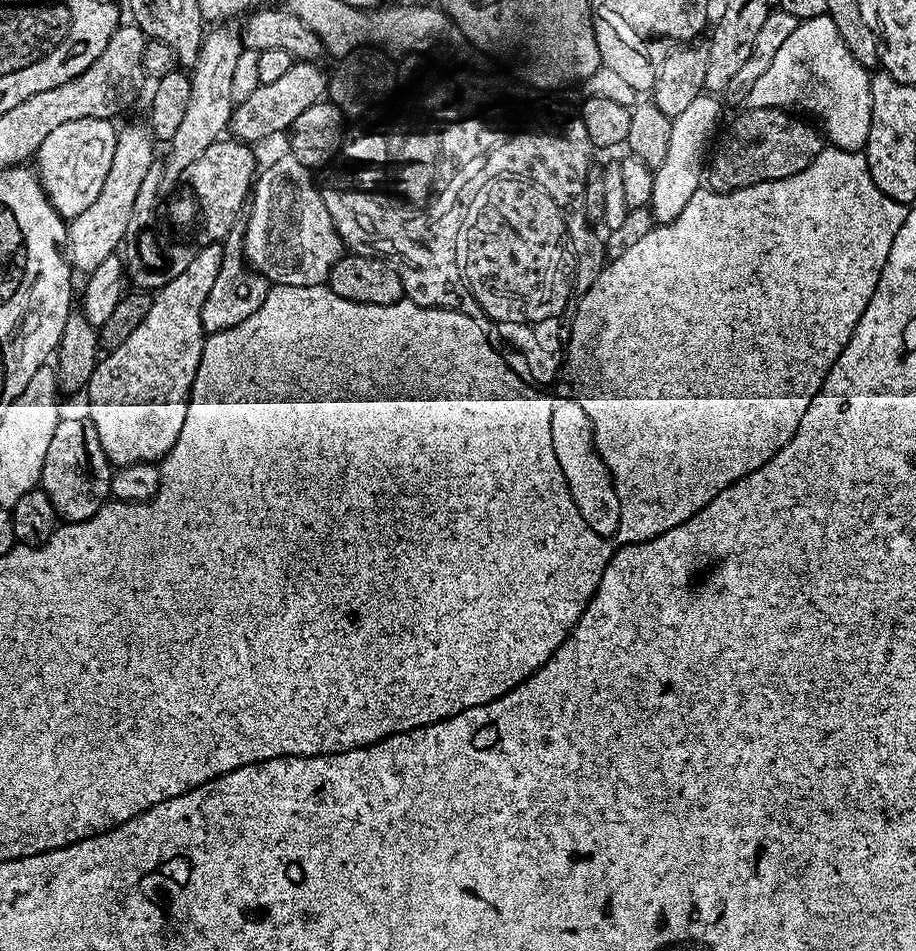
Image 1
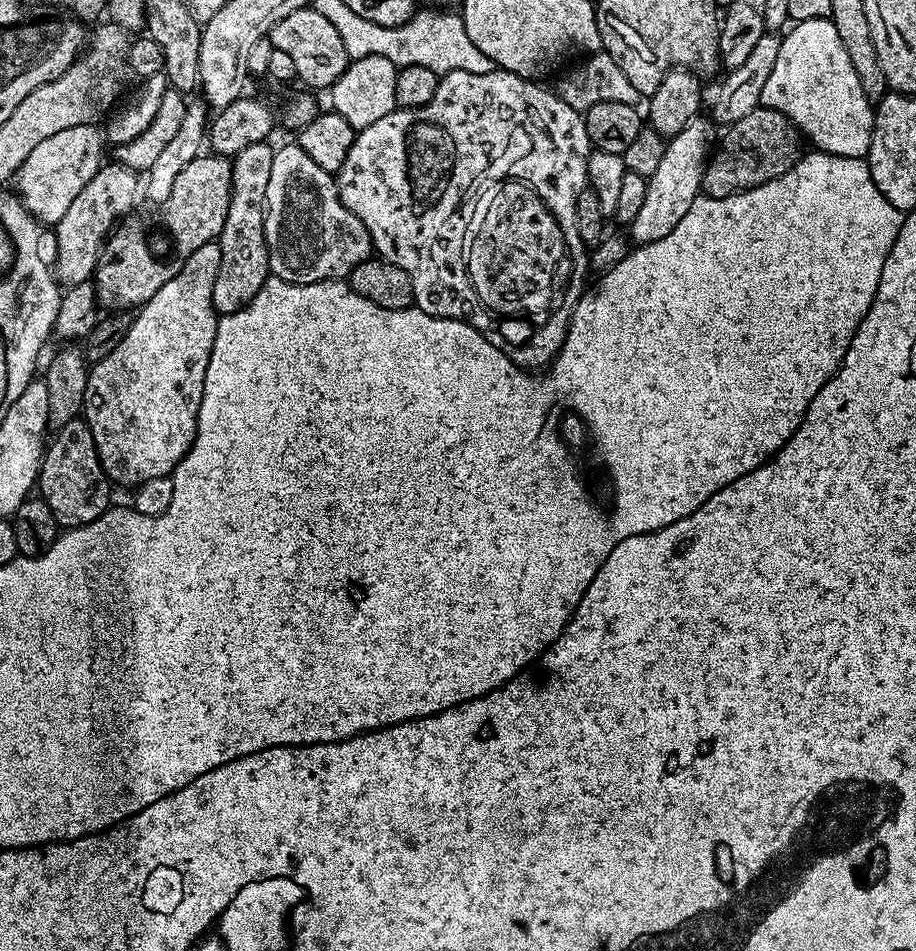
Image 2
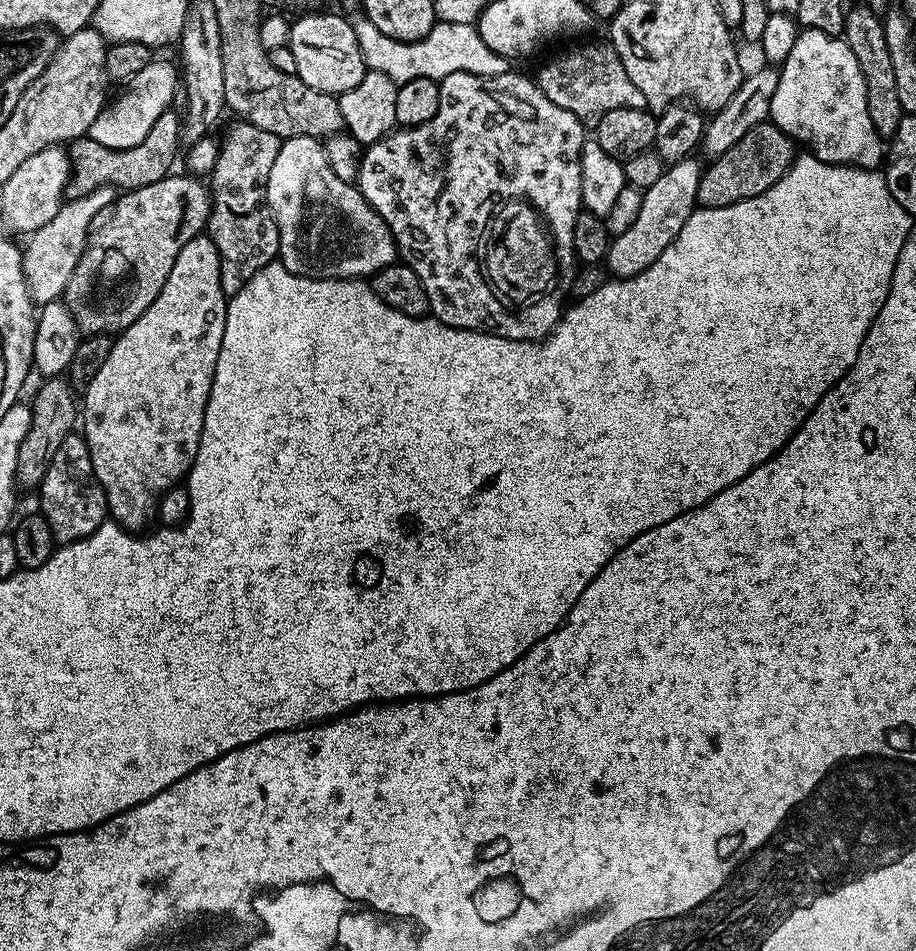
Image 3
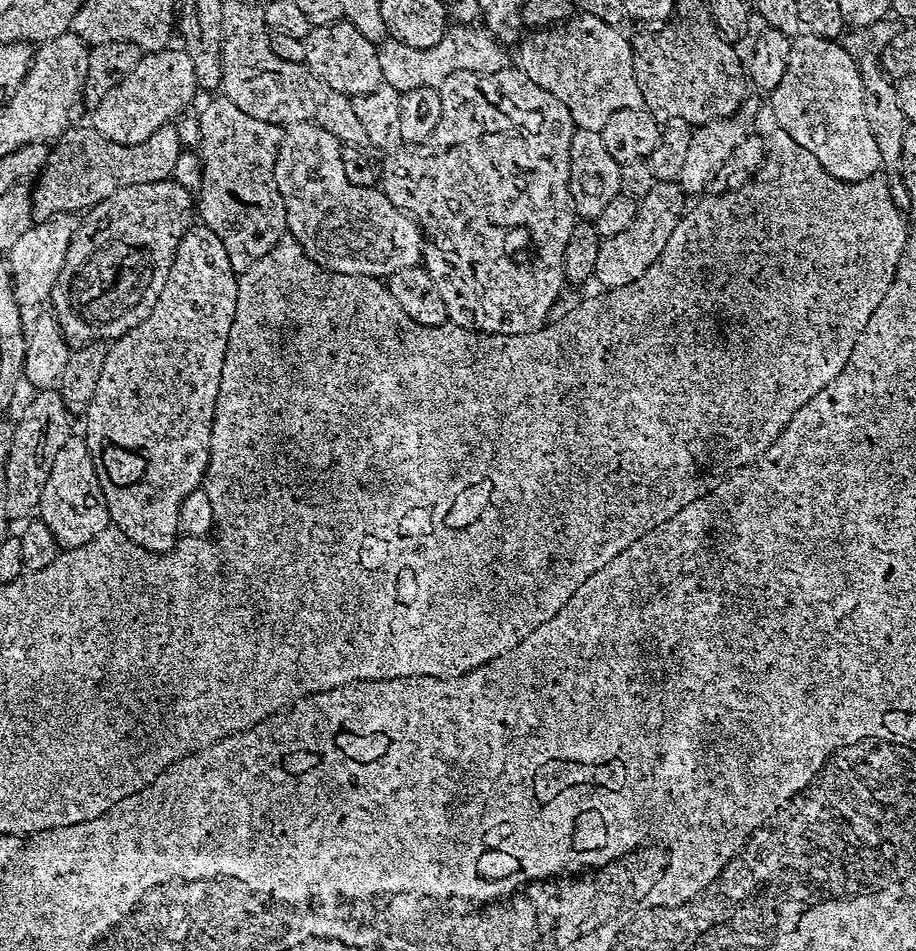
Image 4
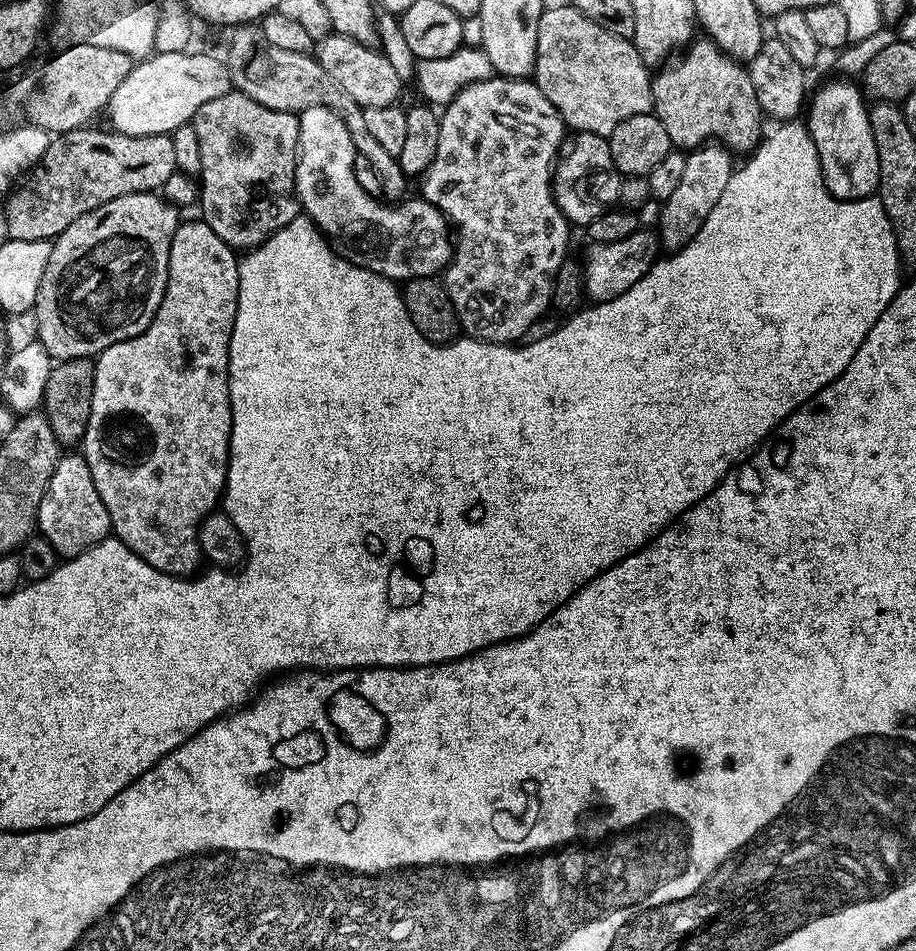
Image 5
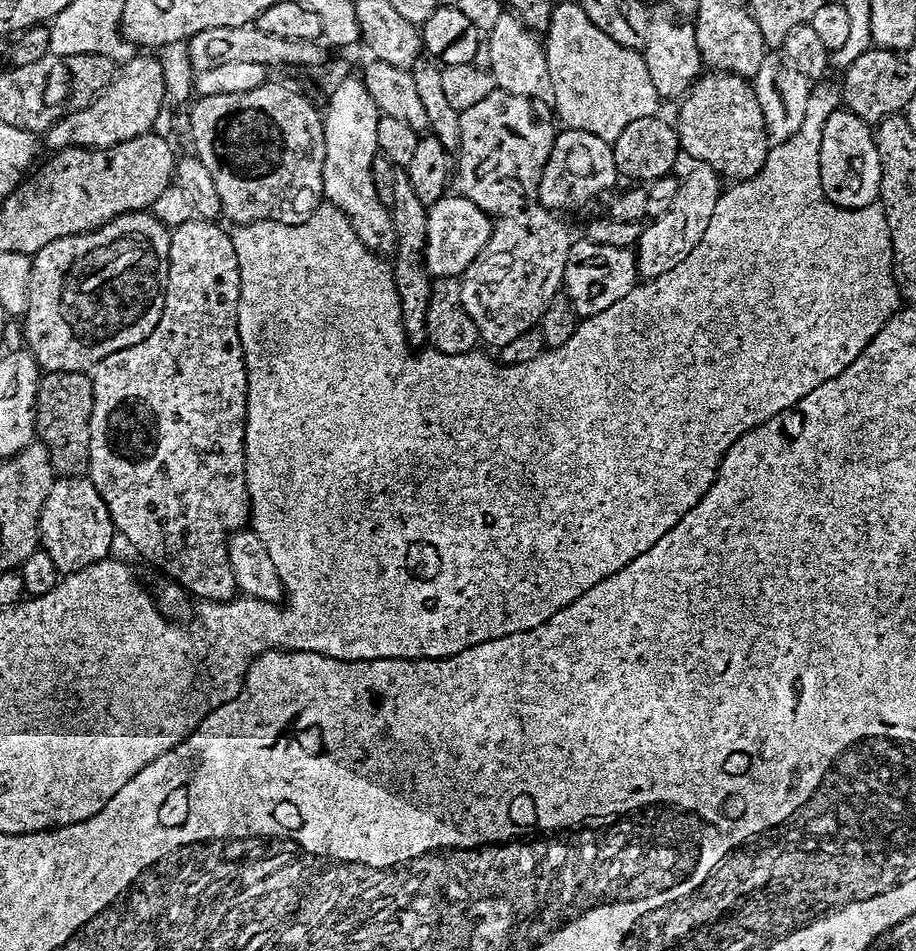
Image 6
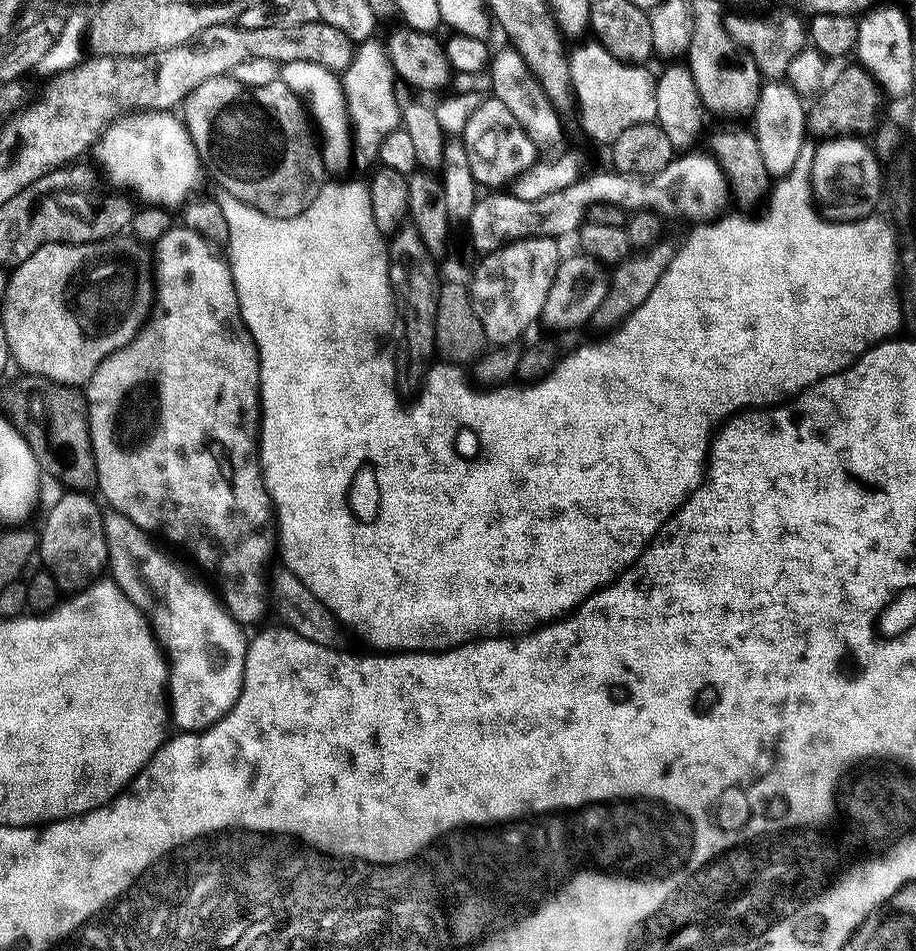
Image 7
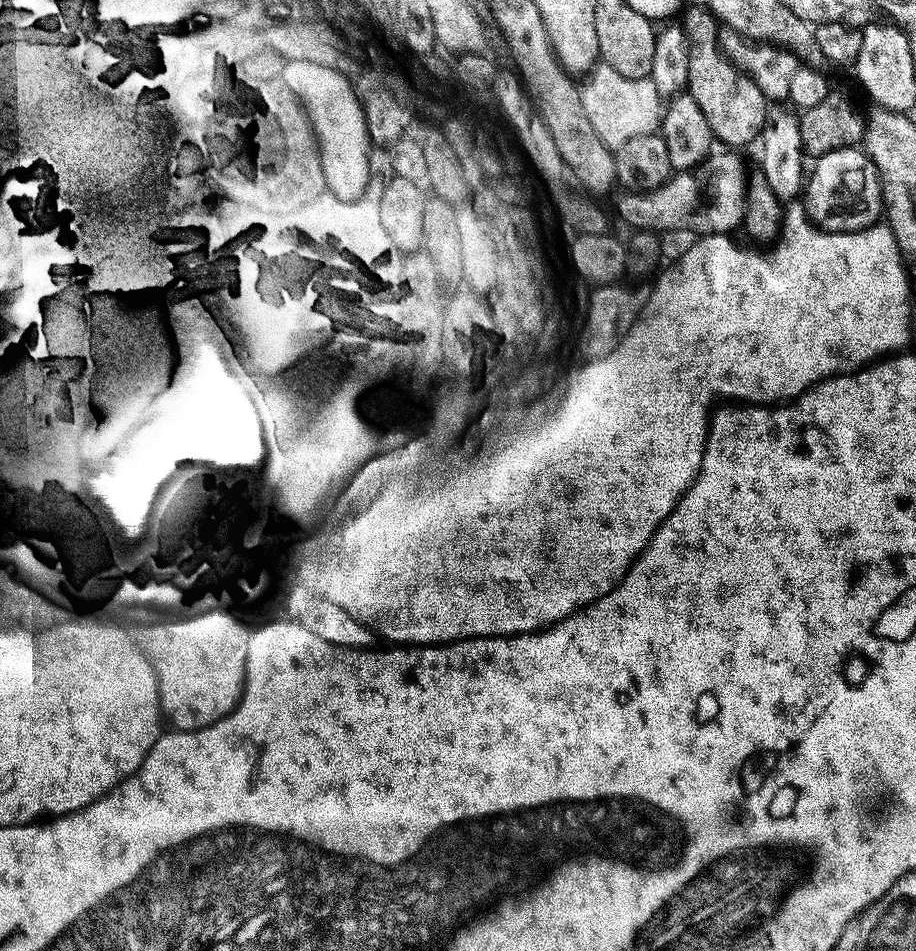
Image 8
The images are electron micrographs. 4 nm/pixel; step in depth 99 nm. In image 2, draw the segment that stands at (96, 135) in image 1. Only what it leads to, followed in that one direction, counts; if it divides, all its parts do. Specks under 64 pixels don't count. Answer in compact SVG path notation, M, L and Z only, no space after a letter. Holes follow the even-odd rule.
M89 125L74 126L68 130L58 130L58 134L50 134L50 138L38 142L14 177L15 191L24 205L25 211L33 220L41 225L54 226L70 210L70 202L78 198L78 194L90 182L96 172L96 148L92 145L92 131Z

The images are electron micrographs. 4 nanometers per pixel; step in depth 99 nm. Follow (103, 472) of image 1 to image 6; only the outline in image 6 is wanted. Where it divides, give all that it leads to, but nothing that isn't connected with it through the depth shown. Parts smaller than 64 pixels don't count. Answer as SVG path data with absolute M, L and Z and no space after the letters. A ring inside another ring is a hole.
M66 482L61 488L53 487L44 501L44 513L40 523L39 555L51 566L52 571L64 576L103 560L109 555L108 530L110 521L107 511L87 483Z

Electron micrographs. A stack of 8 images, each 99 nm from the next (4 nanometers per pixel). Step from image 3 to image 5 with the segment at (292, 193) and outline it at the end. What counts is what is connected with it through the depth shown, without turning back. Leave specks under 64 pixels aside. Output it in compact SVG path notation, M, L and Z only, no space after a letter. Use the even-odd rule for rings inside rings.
M330 108L326 112L310 112L309 110L306 110L305 112L299 113L299 117L300 133L298 134L298 146L296 147L296 199L299 207L302 209L303 215L320 229L321 233L330 241L333 249L335 249L339 255L343 256L345 260L350 261L351 264L356 264L359 268L370 270L374 274L384 276L387 280L393 282L404 282L411 277L435 277L437 273L447 268L448 261L451 260L454 251L454 236L450 231L448 219L444 216L437 215L435 217L436 229L432 232L431 226L416 213L416 208L412 204L406 204L407 202L404 202L399 206L389 206L387 203L383 203L381 208L376 208L376 205L378 205L380 200L377 200L376 203L372 204L372 201L377 197L372 196L371 194L364 196L366 190L359 185L358 178L355 176L354 166L357 157L355 144L351 140L350 130L347 129L344 121L340 119L339 115Z

